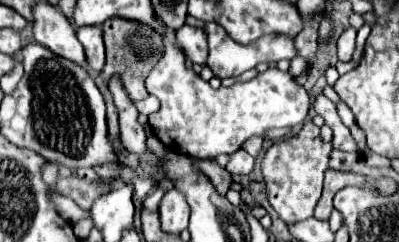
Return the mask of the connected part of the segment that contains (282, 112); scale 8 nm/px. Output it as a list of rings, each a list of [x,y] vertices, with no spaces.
[[[164,38],[164,56],[146,80],[146,88],[160,100],[160,110],[148,116],[148,124],[156,138],[176,150],[178,154],[190,154],[196,160],[216,158],[220,154],[232,154],[252,136],[262,136],[268,128],[300,126],[310,108],[308,92],[298,86],[290,74],[278,68],[268,68],[254,80],[234,84],[230,88],[212,88],[198,74],[188,72],[184,66],[184,54],[176,50]]]

